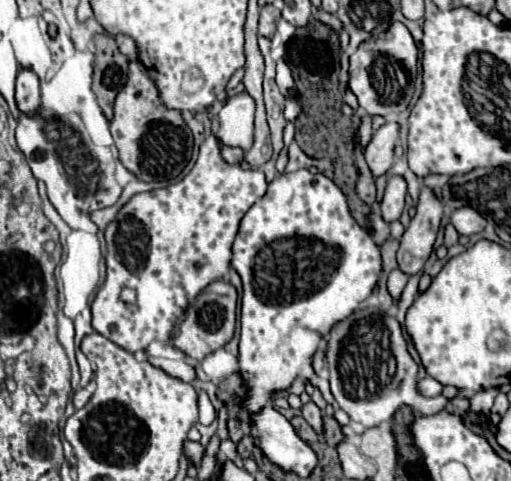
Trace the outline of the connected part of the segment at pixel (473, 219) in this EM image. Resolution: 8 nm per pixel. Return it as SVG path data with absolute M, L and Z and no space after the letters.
M457 208L453 210L451 214L451 224L455 226L455 230L461 234L461 236L471 236L471 234L477 234L485 228L485 218L475 210L475 208Z

